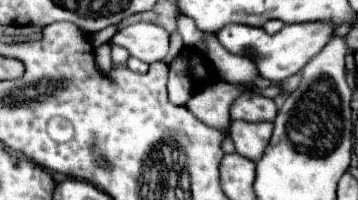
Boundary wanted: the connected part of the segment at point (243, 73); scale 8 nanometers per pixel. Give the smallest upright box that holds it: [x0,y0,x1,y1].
[207,35,273,89]

